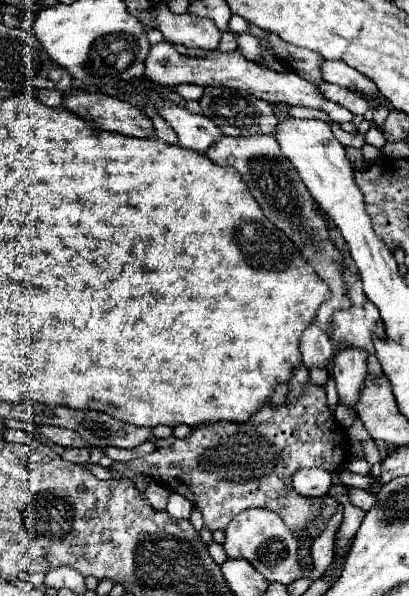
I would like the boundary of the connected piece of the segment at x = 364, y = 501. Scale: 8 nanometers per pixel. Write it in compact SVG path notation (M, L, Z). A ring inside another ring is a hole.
M353 487L349 489L349 499L353 505L361 507L363 511L369 511L369 507L373 507L373 503L375 503L375 495L371 495L363 489L353 489Z

